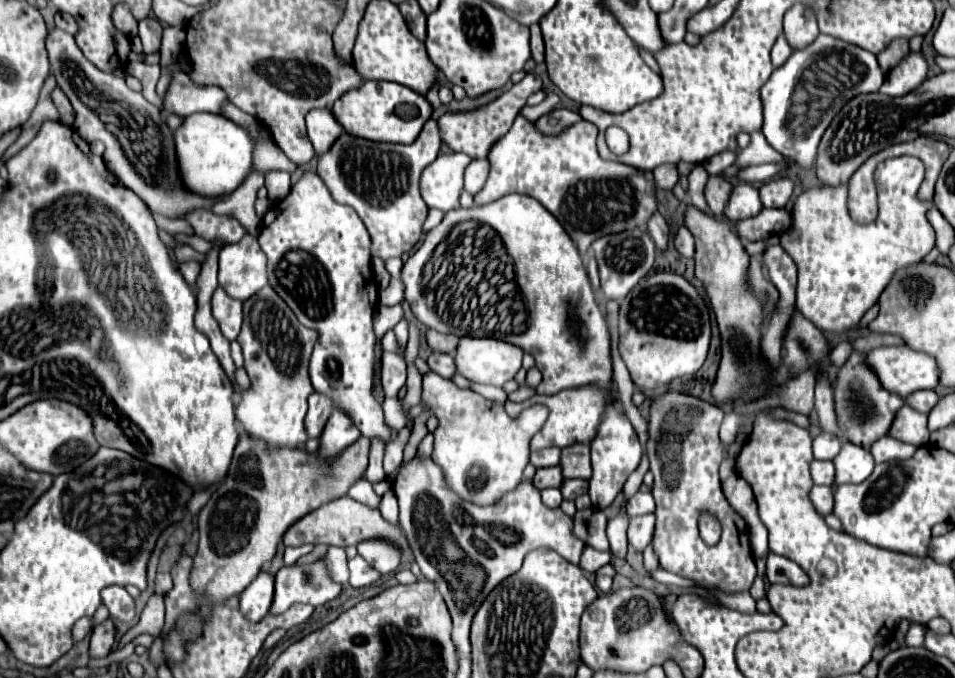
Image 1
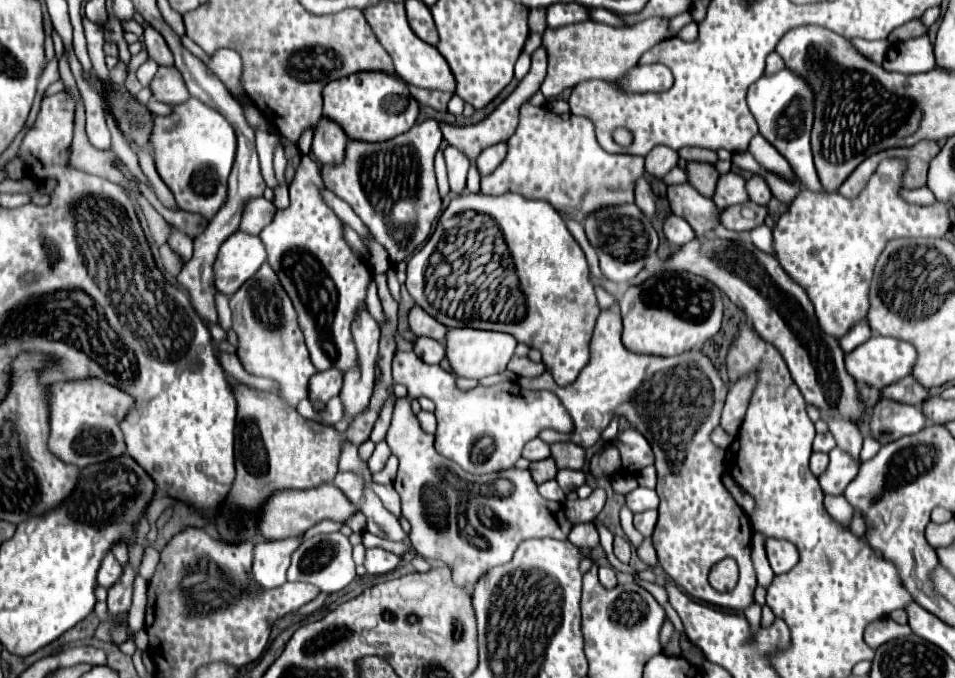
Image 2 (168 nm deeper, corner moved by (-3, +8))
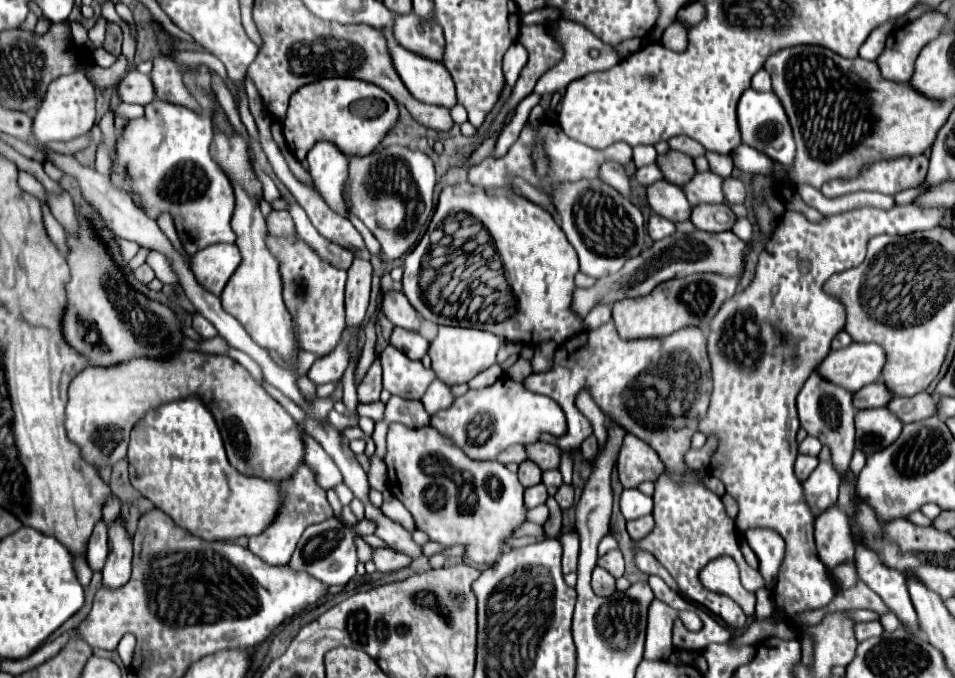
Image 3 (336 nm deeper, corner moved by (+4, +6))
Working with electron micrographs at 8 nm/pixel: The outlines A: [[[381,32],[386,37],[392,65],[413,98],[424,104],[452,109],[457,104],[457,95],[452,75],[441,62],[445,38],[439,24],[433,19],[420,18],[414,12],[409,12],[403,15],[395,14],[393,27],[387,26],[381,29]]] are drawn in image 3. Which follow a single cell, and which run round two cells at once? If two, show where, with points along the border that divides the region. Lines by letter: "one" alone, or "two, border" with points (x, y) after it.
A: two, border (393, 27), (392, 33), (401, 45), (432, 60), (440, 61)

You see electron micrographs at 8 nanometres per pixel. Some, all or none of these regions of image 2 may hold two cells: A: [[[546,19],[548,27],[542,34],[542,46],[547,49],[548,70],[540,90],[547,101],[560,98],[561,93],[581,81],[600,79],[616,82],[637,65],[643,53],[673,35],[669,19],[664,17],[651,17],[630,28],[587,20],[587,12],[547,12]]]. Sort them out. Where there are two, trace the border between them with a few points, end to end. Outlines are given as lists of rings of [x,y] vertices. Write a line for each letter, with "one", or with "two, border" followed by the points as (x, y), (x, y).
A: two, border (586, 20), (566, 23), (557, 27), (548, 27)

